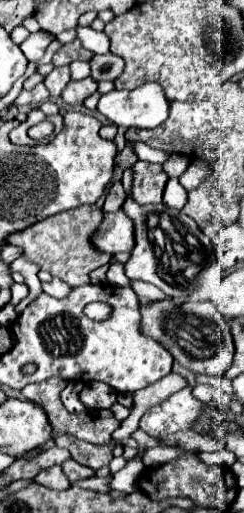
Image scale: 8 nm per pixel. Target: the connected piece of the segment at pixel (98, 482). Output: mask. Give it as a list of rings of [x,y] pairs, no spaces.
[[[90,477],[90,479],[86,479],[86,481],[76,481],[76,483],[72,483],[72,485],[78,485],[78,487],[82,487],[82,489],[92,489],[92,491],[102,491],[102,493],[108,493],[110,489],[108,489],[108,483],[110,483],[110,477]]]

